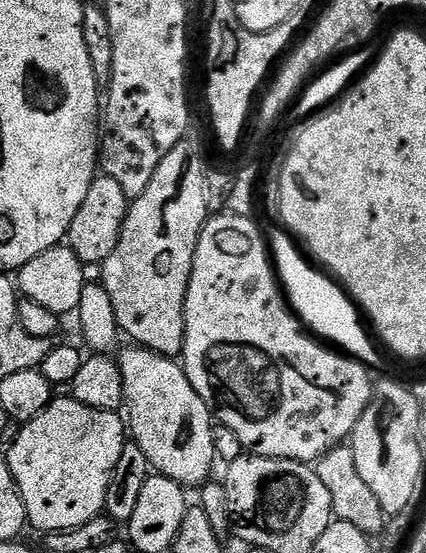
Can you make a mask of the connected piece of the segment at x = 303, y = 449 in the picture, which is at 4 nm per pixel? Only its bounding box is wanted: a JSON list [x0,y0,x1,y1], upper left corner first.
[182,212,374,464]

